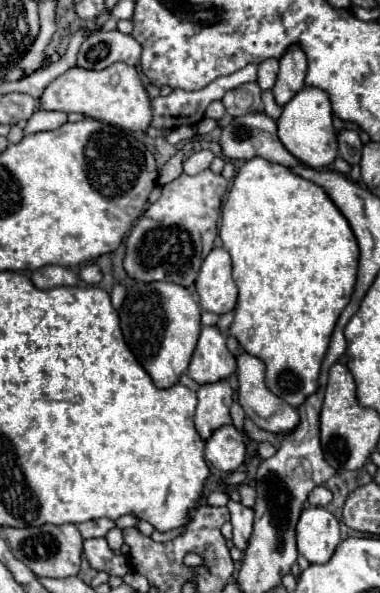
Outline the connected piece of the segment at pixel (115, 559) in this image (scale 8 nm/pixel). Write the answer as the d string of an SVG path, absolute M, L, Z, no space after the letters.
M87 539L83 543L83 555L93 569L105 571L109 575L123 577L131 569L127 557L111 551L105 539Z

